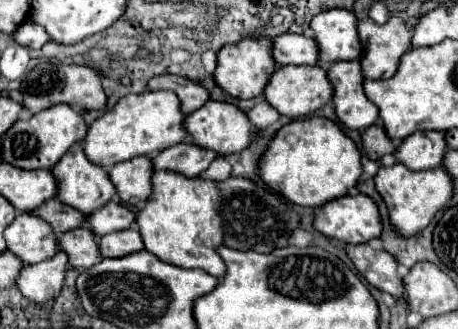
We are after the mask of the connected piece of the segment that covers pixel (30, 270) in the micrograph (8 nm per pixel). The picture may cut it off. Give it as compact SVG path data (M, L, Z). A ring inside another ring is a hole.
M56 251L52 259L46 259L34 265L24 265L22 273L18 275L20 285L16 281L16 287L30 301L44 303L46 299L60 295L66 269L68 269L66 255L62 255L62 251Z

